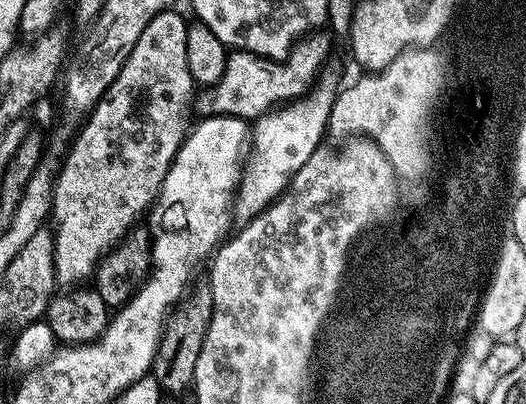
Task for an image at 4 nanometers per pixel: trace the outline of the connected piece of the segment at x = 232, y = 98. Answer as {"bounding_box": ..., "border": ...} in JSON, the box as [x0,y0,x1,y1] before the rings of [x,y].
{"bounding_box":[203,29,333,120],"border":[[[327,29],[311,31],[299,38],[292,51],[282,62],[273,58],[260,58],[248,50],[232,50],[226,60],[226,72],[214,85],[203,91],[208,101],[209,115],[225,114],[245,120],[255,120],[269,110],[303,97],[312,89],[328,52],[332,48],[333,35]]]}

